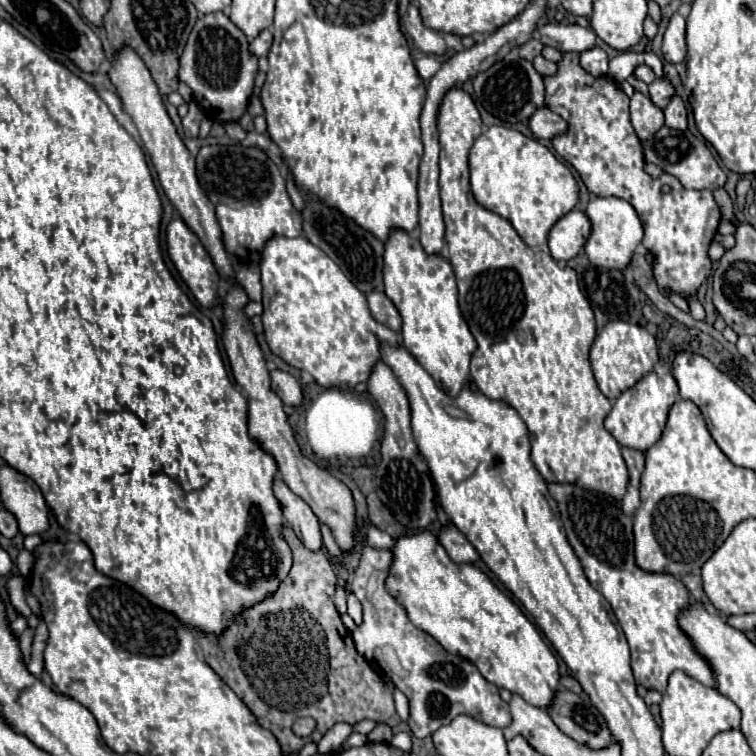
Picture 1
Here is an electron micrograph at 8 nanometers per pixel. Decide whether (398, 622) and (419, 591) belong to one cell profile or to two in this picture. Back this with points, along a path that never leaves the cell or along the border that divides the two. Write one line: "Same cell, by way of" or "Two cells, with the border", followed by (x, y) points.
Two cells, with the border (391, 550), (392, 562), (387, 579), (385, 580), (386, 591), (402, 605), (406, 610), (408, 619), (418, 629), (434, 637), (446, 650)

